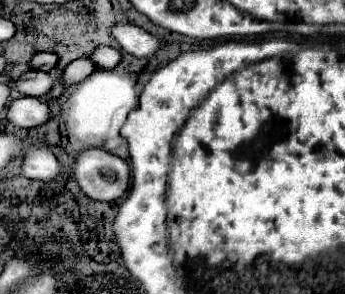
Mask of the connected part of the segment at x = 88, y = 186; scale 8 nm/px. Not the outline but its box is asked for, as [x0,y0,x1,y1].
[73,147,129,201]

